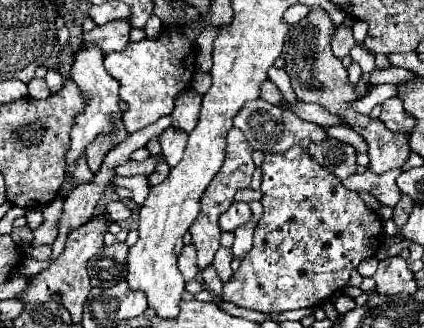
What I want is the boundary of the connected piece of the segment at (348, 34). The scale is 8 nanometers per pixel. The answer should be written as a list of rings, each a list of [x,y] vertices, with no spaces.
[[[339,25],[337,33],[333,35],[333,41],[331,41],[331,47],[333,47],[333,55],[337,55],[339,59],[347,57],[349,51],[355,47],[355,39],[353,39],[353,31],[349,27],[343,27]]]

